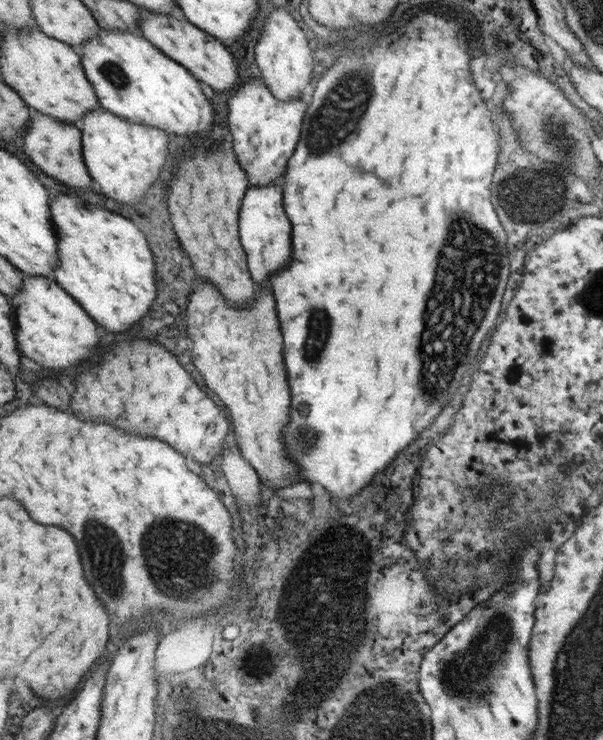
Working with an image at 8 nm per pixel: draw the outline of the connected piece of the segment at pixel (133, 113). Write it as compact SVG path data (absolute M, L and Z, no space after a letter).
M102 27L101 36L91 38L84 46L83 62L89 75L89 79L96 87L98 98L101 99L101 106L106 110L120 114L122 118L138 124L156 126L168 134L176 136L190 136L190 138L204 138L210 134L212 122L214 122L214 110L208 102L208 98L202 94L200 84L196 75L166 55L164 51L150 42L141 31L136 30L107 30Z

